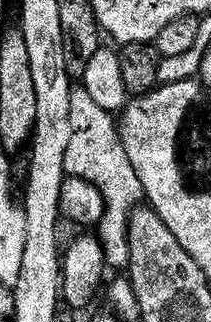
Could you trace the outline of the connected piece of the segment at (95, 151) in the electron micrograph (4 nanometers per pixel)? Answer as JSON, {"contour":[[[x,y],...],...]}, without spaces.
{"contour":[[[83,84],[77,85],[72,91],[70,100],[70,148],[66,148],[66,168],[65,175],[81,178],[89,181],[98,188],[104,197],[105,214],[98,225],[98,237],[101,246],[104,248],[104,260],[109,267],[123,271],[128,265],[128,218],[133,210],[141,205],[144,198],[144,186],[140,182],[138,172],[134,172],[134,164],[130,164],[130,156],[126,154],[124,142],[120,139],[118,122],[106,108],[98,108],[97,102],[90,97],[90,92],[86,92]]]}

